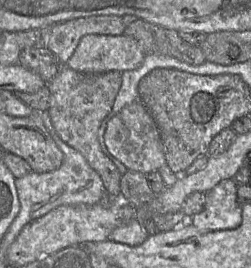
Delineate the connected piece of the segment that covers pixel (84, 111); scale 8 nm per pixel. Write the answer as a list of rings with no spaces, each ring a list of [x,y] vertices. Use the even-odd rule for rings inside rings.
[[[62,66],[46,85],[50,92],[47,112],[55,131],[65,143],[81,153],[99,174],[108,196],[120,198],[122,175],[115,164],[102,152],[98,141],[98,129],[112,110],[121,86],[121,72],[87,74]]]

